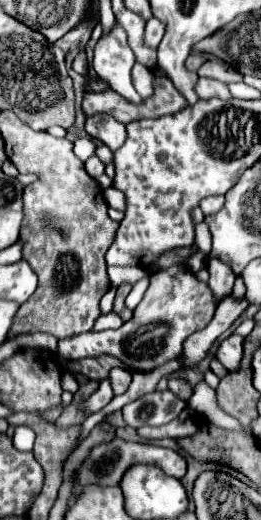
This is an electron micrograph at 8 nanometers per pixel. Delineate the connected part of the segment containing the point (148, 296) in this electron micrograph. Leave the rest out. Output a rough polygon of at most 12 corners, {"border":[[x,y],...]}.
{"border":[[187,265],[159,269],[133,319],[59,341],[65,359],[155,369],[215,315]]}

